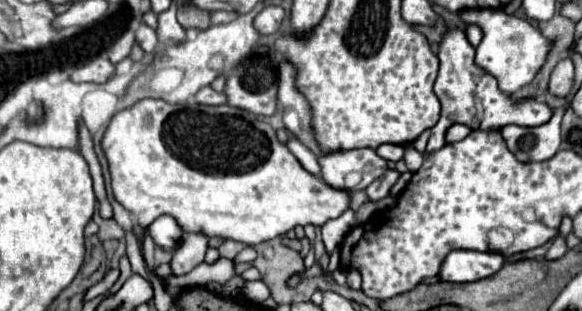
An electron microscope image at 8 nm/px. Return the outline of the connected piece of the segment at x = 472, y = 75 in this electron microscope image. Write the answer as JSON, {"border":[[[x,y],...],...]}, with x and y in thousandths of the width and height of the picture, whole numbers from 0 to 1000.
{"border":[[[789,93],[768,100],[754,145],[751,183],[754,183],[754,235],[747,254],[747,305],[754,312],[758,331],[758,376],[741,415],[730,498],[741,498],[765,466],[765,421],[778,395],[796,395],[809,415],[826,421],[854,421],[875,395],[919,408],[930,402],[933,389],[943,389],[947,350],[936,331],[923,331],[919,318],[881,318],[854,280],[851,248],[816,203],[816,151],[802,132],[796,100]]]}

